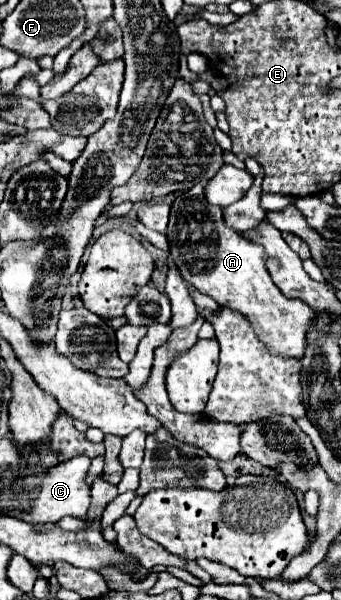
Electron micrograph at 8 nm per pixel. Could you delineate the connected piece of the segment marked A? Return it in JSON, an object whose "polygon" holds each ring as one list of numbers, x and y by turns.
{"polygon":[[195,183,173,201,167,239,171,257,189,285,213,297,221,307,243,313,259,327,259,337,271,353,295,359,303,357,307,325,315,317,315,311,307,303,289,299,279,291,265,267,263,245,227,227,221,207,205,201,205,183]]}

